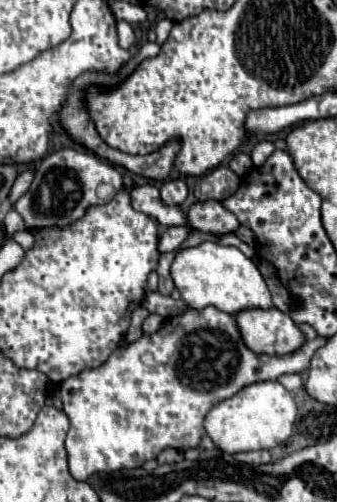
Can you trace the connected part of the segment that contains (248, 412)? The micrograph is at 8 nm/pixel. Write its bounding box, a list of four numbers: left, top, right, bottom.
[204,382,296,454]

